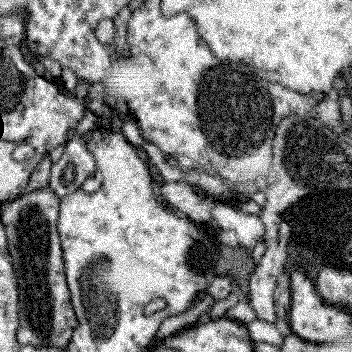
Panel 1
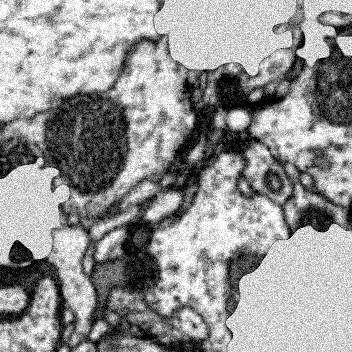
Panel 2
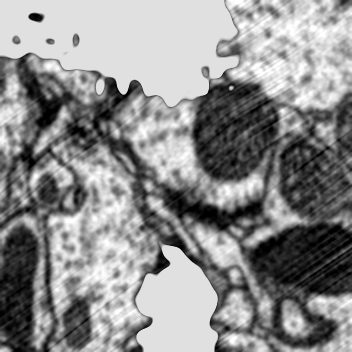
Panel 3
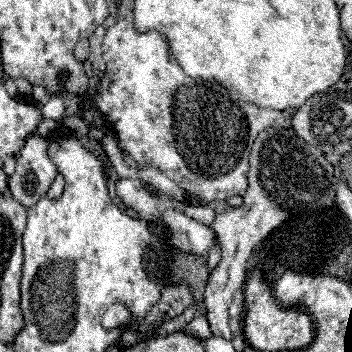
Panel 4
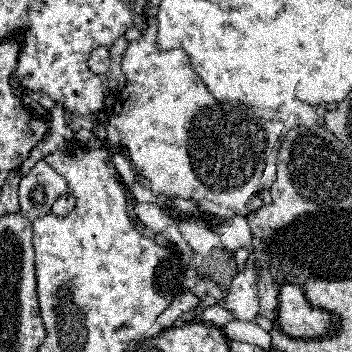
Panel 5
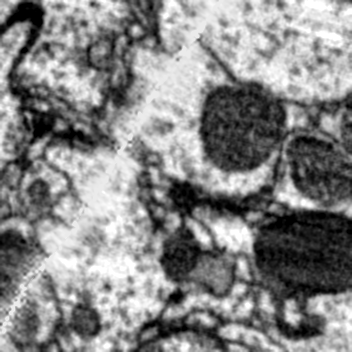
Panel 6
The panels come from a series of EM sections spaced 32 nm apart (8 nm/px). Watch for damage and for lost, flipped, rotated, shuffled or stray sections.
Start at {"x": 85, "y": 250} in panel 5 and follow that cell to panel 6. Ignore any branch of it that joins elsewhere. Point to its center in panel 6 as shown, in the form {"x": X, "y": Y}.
{"x": 107, "y": 255}

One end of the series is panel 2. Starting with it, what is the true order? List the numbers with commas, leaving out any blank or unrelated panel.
2, 4, 1, 5, 3, 6

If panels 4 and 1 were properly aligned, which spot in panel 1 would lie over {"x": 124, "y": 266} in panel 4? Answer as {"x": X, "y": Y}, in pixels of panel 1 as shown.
{"x": 166, "y": 260}

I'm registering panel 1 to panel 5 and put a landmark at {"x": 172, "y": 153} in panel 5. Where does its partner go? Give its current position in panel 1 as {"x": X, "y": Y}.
{"x": 181, "y": 116}

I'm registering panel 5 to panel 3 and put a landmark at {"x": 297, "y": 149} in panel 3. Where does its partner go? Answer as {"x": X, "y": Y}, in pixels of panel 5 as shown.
{"x": 305, "y": 139}

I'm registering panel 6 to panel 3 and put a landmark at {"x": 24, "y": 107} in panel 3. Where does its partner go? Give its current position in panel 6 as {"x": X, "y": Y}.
{"x": 19, "y": 119}

